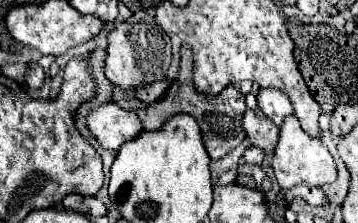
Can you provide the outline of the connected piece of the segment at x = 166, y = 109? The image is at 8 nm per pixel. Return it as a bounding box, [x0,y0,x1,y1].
[136,47,246,159]

